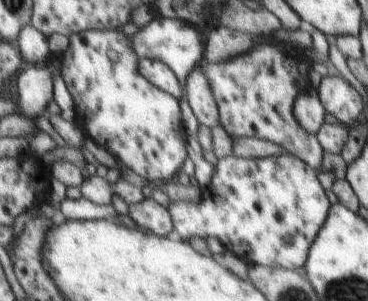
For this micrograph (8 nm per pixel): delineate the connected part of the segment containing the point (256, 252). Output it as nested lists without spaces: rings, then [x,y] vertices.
[[[285,151],[260,159],[228,156],[214,161],[214,173],[210,185],[203,190],[209,193],[217,212],[207,212],[207,222],[193,222],[197,212],[191,204],[171,201],[168,210],[173,216],[174,228],[189,241],[189,234],[215,232],[225,250],[236,254],[250,265],[260,264],[291,271],[302,270],[309,250],[319,229],[323,226],[331,204],[325,195],[325,187],[318,171],[303,159]]]

